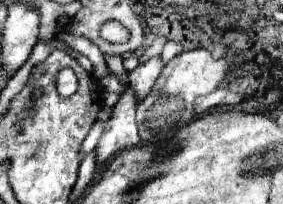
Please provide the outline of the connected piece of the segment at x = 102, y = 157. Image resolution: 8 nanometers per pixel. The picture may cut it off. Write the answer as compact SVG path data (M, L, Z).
M126 86L120 100L112 108L112 116L106 120L104 134L102 134L102 138L96 146L98 166L108 162L116 152L132 148L140 142L138 126L136 126L136 120L134 120L136 104L138 104L136 92L130 86Z

